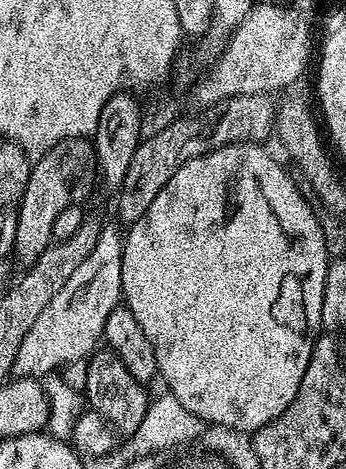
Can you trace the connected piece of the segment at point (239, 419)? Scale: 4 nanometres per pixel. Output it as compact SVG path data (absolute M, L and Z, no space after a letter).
M253 142L236 143L216 147L206 155L188 160L161 188L160 196L152 200L148 212L144 212L140 220L129 223L122 243L122 296L132 316L140 320L144 336L148 336L148 341L152 343L161 381L166 381L165 389L202 423L239 430L247 435L276 420L276 416L280 416L280 412L284 412L284 408L288 408L288 404L292 404L298 395L314 342L320 337L324 326L322 301L328 265L324 232L320 232L316 210L310 207L313 206L311 199L302 195L298 183L290 178L289 169L285 165L282 167L265 148L265 145Z

